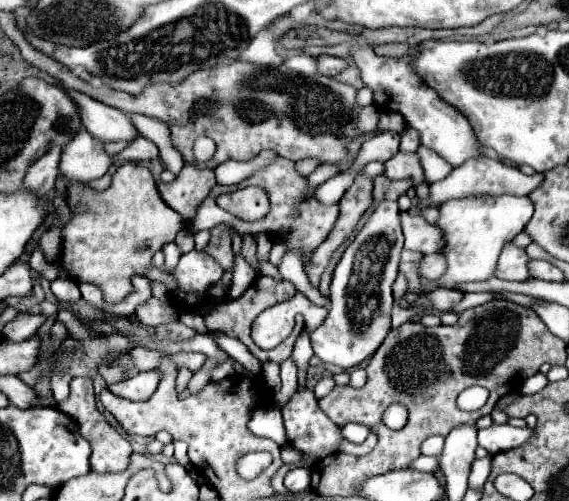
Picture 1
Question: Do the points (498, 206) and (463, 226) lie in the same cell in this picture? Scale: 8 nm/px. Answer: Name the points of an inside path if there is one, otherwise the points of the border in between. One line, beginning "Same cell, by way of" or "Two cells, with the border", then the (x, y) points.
Same cell, by way of (480, 213)

